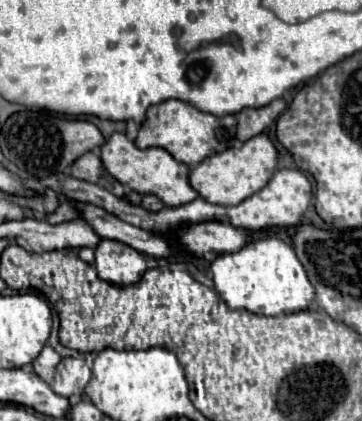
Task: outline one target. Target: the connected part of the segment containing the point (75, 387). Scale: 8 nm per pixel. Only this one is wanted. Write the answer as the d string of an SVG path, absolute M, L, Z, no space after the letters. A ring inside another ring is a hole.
M66 357L56 367L56 379L52 383L52 389L62 397L78 397L84 393L90 379L92 371L86 367L82 357Z

